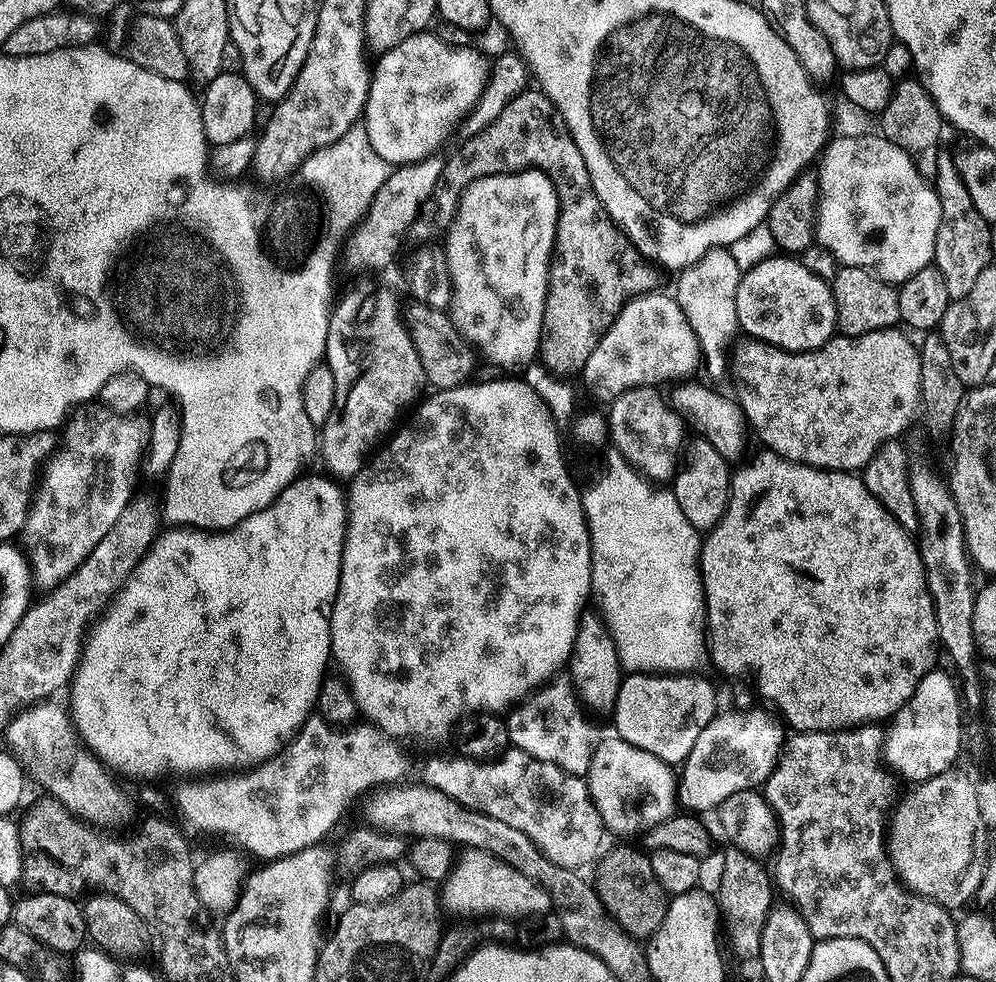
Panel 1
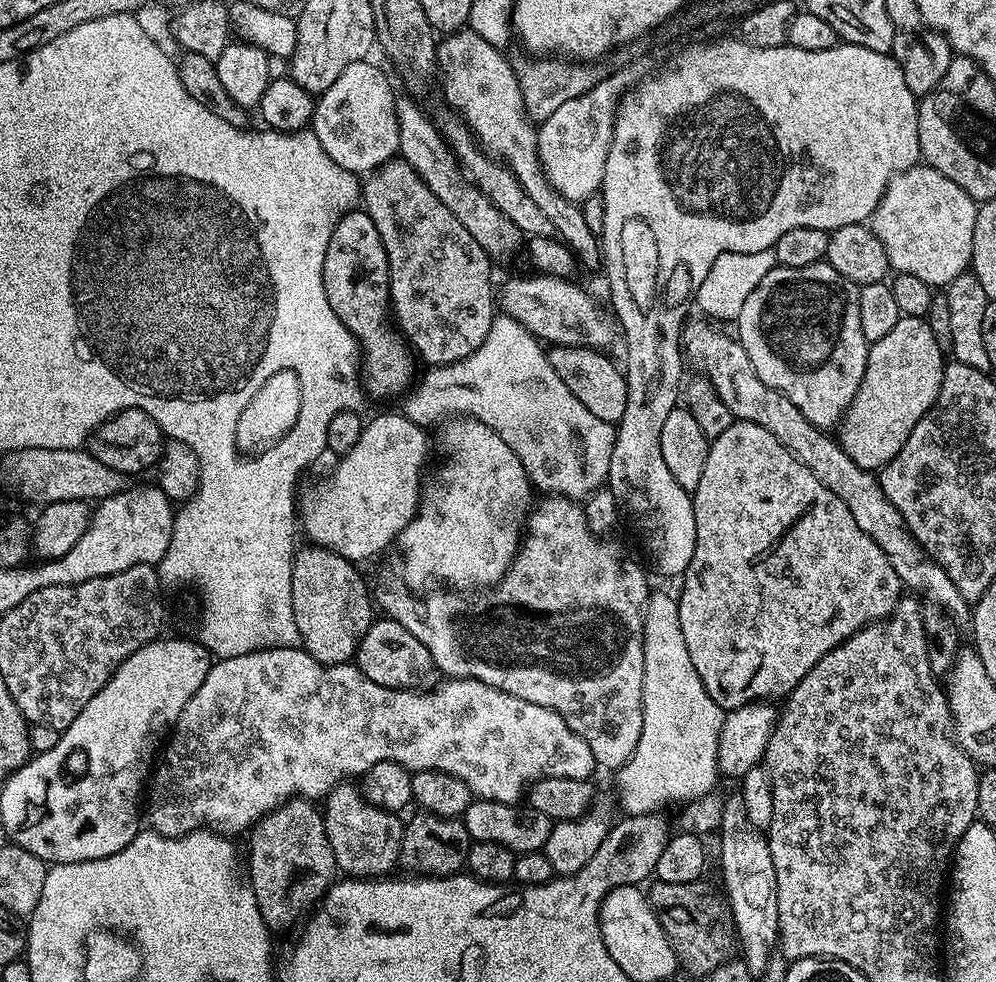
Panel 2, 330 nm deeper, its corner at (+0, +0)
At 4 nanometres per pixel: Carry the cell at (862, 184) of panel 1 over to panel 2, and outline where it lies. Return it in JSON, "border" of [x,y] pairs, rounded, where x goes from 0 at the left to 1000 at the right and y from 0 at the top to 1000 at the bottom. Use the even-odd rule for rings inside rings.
{"border":[[[921,169],[897,179],[882,210],[876,215],[873,231],[890,255],[892,272],[897,278],[918,279],[918,283],[926,283],[926,287],[931,289],[951,291],[958,287],[958,283],[973,276],[981,211],[981,205],[976,204],[966,189],[954,185],[950,177],[942,177],[942,173],[931,169]]]}

